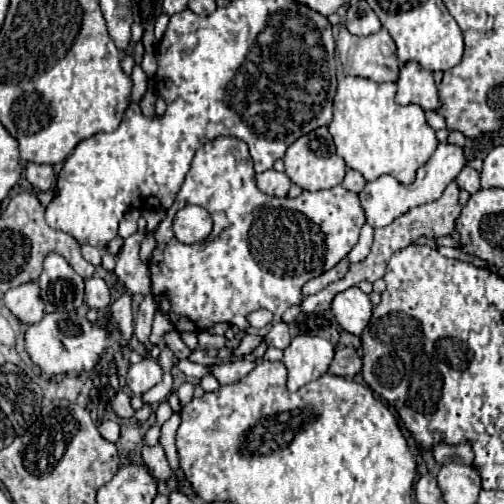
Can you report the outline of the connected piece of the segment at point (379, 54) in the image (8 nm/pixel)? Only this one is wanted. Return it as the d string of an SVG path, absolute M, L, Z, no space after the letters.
M384 28L366 38L354 36L348 30L340 30L338 52L342 60L342 72L346 76L360 76L372 82L398 80L400 64L396 58L396 46Z

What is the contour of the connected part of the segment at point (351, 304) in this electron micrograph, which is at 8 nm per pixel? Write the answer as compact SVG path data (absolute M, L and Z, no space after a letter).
M352 286L332 300L332 312L336 322L350 334L360 336L362 330L368 326L372 316L372 302L370 298L358 288Z

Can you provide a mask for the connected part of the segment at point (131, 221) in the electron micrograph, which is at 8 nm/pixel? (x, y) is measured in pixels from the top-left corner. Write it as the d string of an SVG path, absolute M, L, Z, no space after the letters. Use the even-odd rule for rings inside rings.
M130 210L126 212L126 216L122 218L122 224L120 224L120 236L128 238L128 234L134 234L138 230L138 218L140 218L140 212L138 210Z

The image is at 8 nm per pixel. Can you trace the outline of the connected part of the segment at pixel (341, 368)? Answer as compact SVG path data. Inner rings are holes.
M352 346L336 350L336 356L334 356L332 364L330 364L332 374L354 378L360 370L362 370L362 360L360 360L358 352Z

